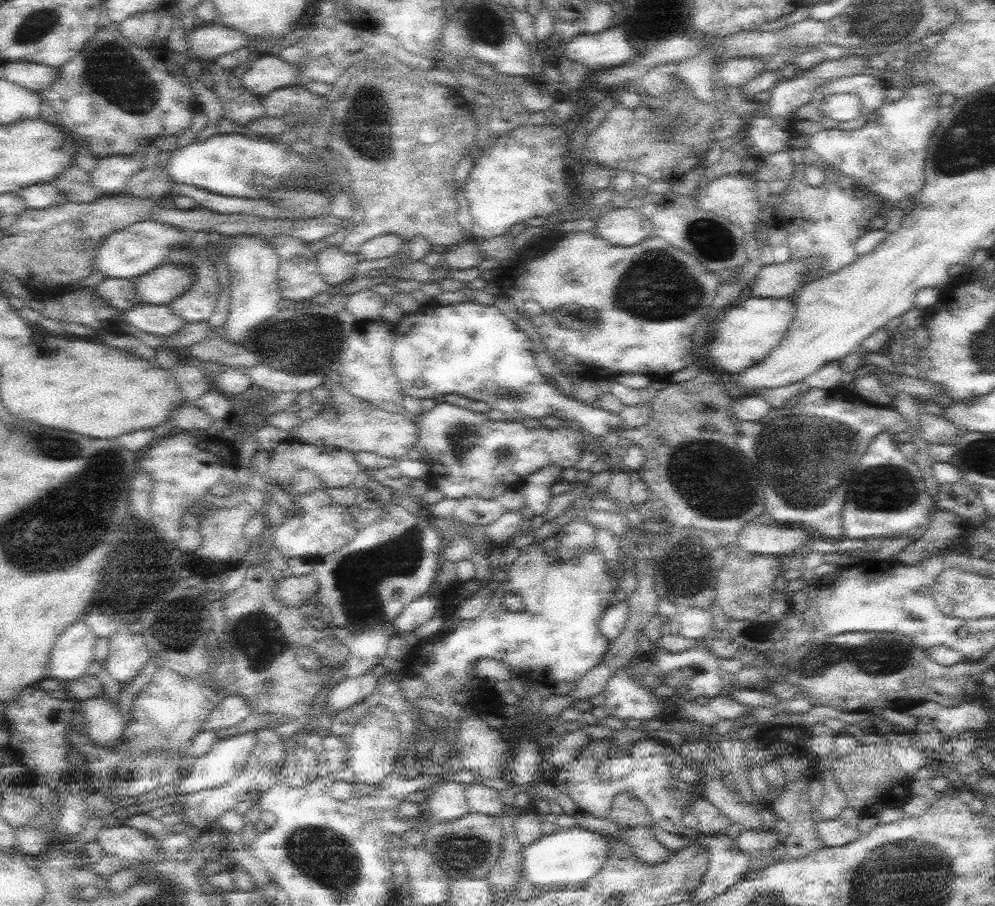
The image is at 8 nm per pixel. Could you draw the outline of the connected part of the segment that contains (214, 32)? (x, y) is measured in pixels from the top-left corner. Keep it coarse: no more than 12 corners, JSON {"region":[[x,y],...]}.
{"region":[[216,22],[187,34],[188,54],[209,63],[241,49],[247,34]]}

